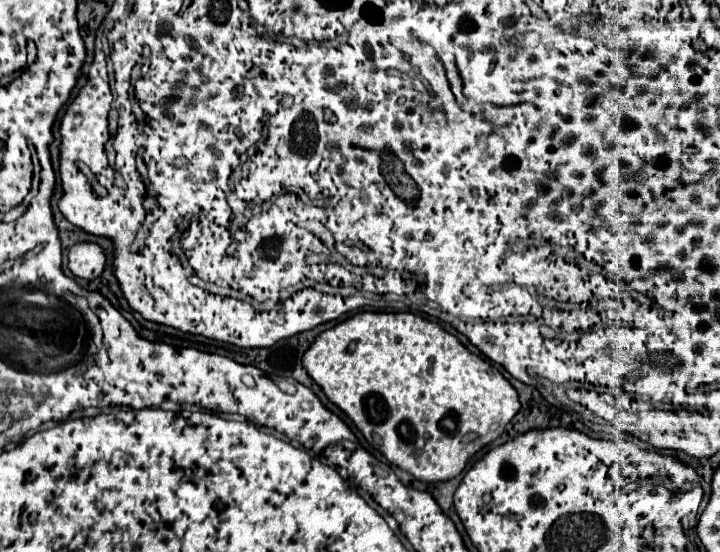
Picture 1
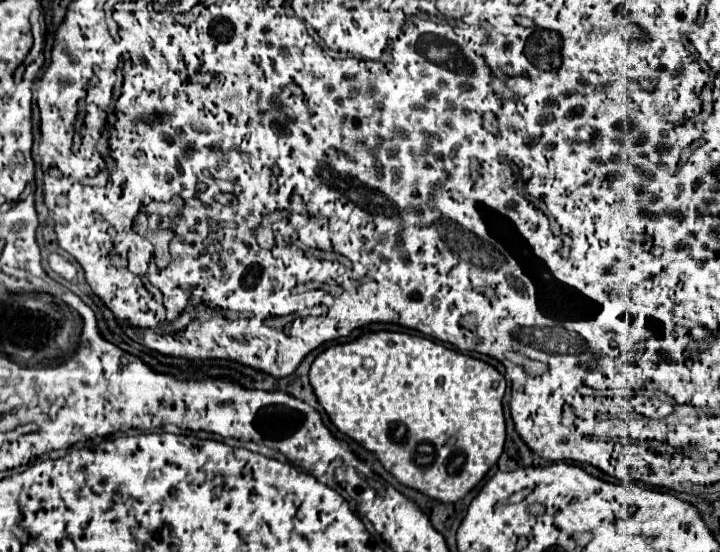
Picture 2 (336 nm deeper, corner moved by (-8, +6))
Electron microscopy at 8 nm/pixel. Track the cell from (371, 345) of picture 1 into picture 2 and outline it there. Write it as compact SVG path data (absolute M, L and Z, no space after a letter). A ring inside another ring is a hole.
M372 331L356 341L322 351L310 369L310 385L336 429L376 455L404 487L440 503L464 499L500 459L506 439L502 397L506 379L488 363L426 337Z

